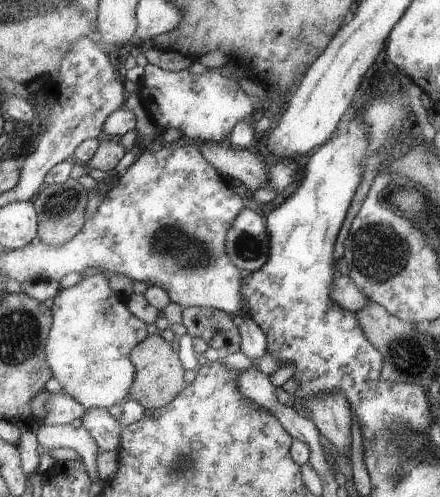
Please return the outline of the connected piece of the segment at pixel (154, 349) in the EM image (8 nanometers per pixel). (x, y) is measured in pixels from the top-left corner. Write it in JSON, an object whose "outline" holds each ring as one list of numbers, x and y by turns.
{"outline":[[159,334,146,336,136,344,130,353,130,360,135,368,135,376,129,391,129,400,136,400,145,410,164,407,176,398,183,382,183,370,179,366,177,354]]}

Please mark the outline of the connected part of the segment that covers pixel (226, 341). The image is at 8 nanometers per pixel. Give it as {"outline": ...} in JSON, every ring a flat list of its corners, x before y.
{"outline":[[200,305,185,307,181,323,189,336,202,338,220,354,239,351,240,334,230,313]]}

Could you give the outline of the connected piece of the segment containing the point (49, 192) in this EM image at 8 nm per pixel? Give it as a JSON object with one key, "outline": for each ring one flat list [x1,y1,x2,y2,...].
{"outline":[[69,179,67,182,44,186,33,199,36,211,38,212,39,231,38,240,53,245,63,246,66,242,73,240,87,222,87,204,89,204,88,188,77,179]]}

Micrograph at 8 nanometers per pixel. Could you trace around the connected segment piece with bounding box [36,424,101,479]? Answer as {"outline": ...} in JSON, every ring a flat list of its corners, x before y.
{"outline":[[81,424,73,428,71,425,42,425,36,435,37,442,48,450,57,447,74,449,83,458,92,478,99,478,98,452,101,448,85,426]]}

